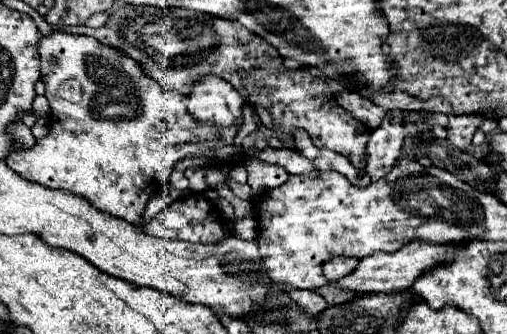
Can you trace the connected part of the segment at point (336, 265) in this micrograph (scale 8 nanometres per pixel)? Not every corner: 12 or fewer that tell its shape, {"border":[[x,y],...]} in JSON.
{"border":[[332,257],[324,263],[324,275],[338,281],[360,263],[354,257]]}

